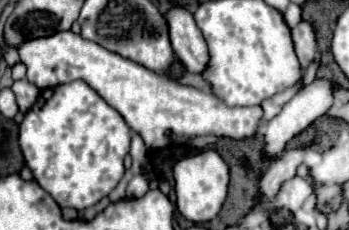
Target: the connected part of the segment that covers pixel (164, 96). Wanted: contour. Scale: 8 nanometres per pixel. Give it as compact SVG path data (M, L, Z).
M60 31L52 37L26 41L18 49L22 63L28 67L28 81L40 89L70 83L74 79L86 81L110 107L114 107L128 127L144 139L148 151L164 147L166 131L178 137L216 135L230 139L254 137L260 129L260 107L228 107L214 93L204 93L194 87L180 85L166 75L154 73L130 59L122 59L98 43L90 43L72 31Z

